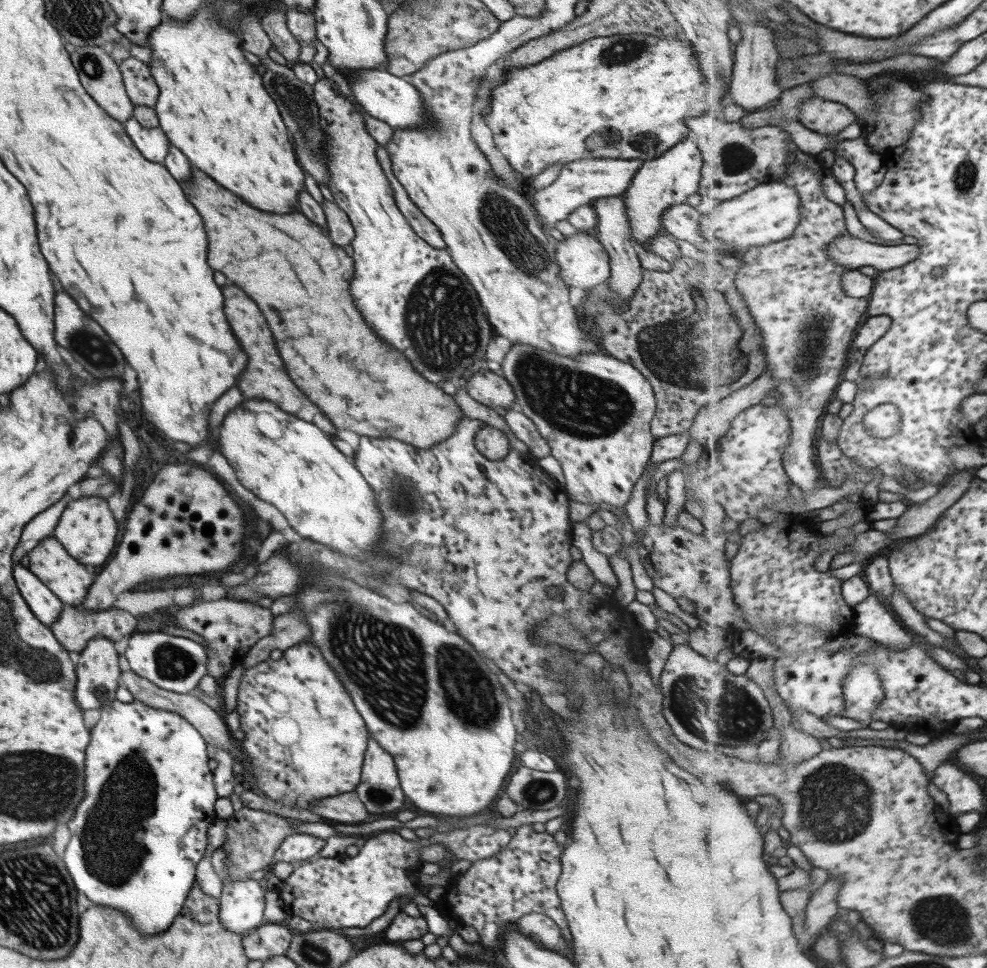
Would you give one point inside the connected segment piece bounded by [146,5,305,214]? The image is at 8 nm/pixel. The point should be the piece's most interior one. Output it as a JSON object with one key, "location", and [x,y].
{"location":[211,105]}

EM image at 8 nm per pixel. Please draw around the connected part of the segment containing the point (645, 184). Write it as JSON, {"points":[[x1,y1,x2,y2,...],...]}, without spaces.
{"points":[[687,135,677,144,655,158,645,160,633,175,629,187,622,192,622,202,628,214,631,242,640,246,659,234,661,214,673,204,695,201,698,193,700,169,703,164,695,139]]}

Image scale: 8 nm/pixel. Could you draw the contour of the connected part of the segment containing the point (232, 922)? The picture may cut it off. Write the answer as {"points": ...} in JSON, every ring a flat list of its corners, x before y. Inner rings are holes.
{"points":[[220,847,211,851,209,863,222,882,221,894,217,898,219,922,231,932,247,934,263,924,264,896,267,890,259,881,250,878,230,881,224,865,226,860,226,853]]}

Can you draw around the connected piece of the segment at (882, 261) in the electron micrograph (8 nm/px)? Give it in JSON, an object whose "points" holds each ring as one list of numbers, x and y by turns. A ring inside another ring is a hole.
{"points":[[851,234,843,235,830,246,831,258,839,264,855,270,861,266,872,266,879,271,908,265,919,258,919,246,908,240,898,246,871,244]]}

